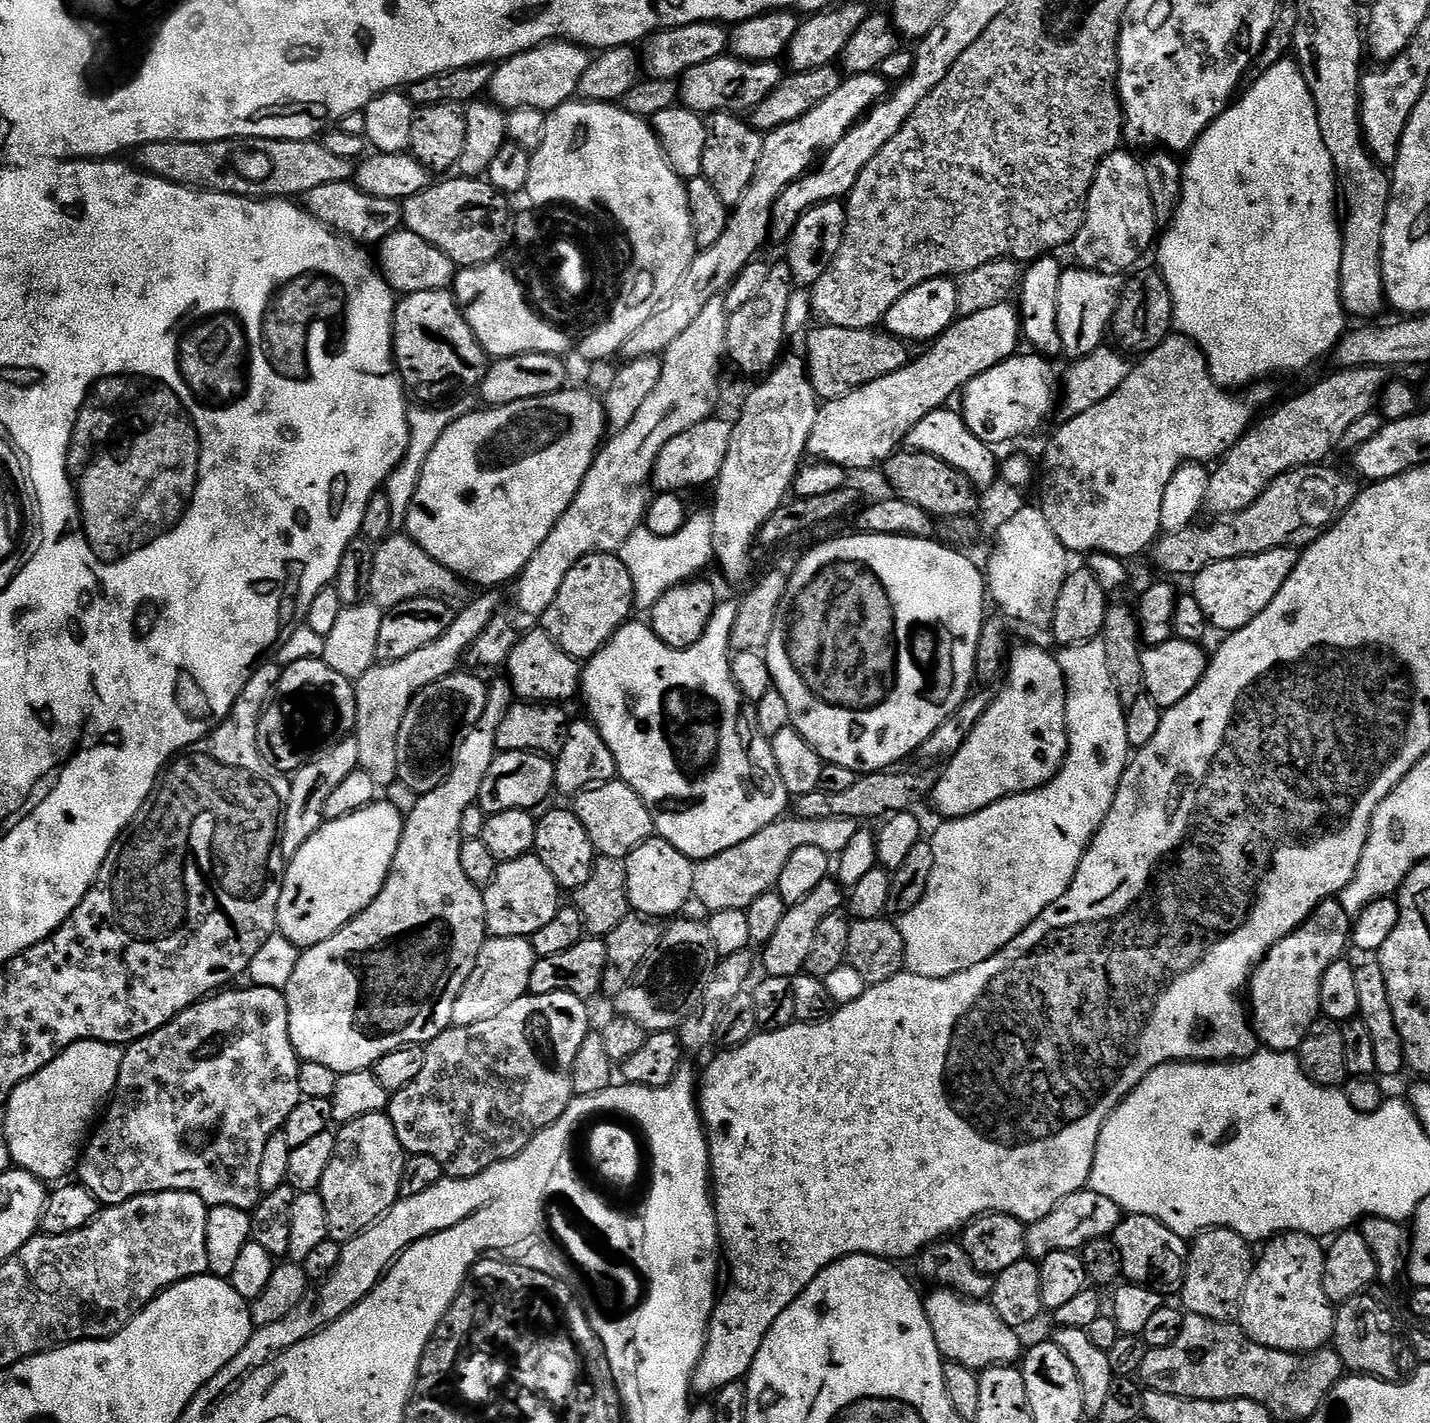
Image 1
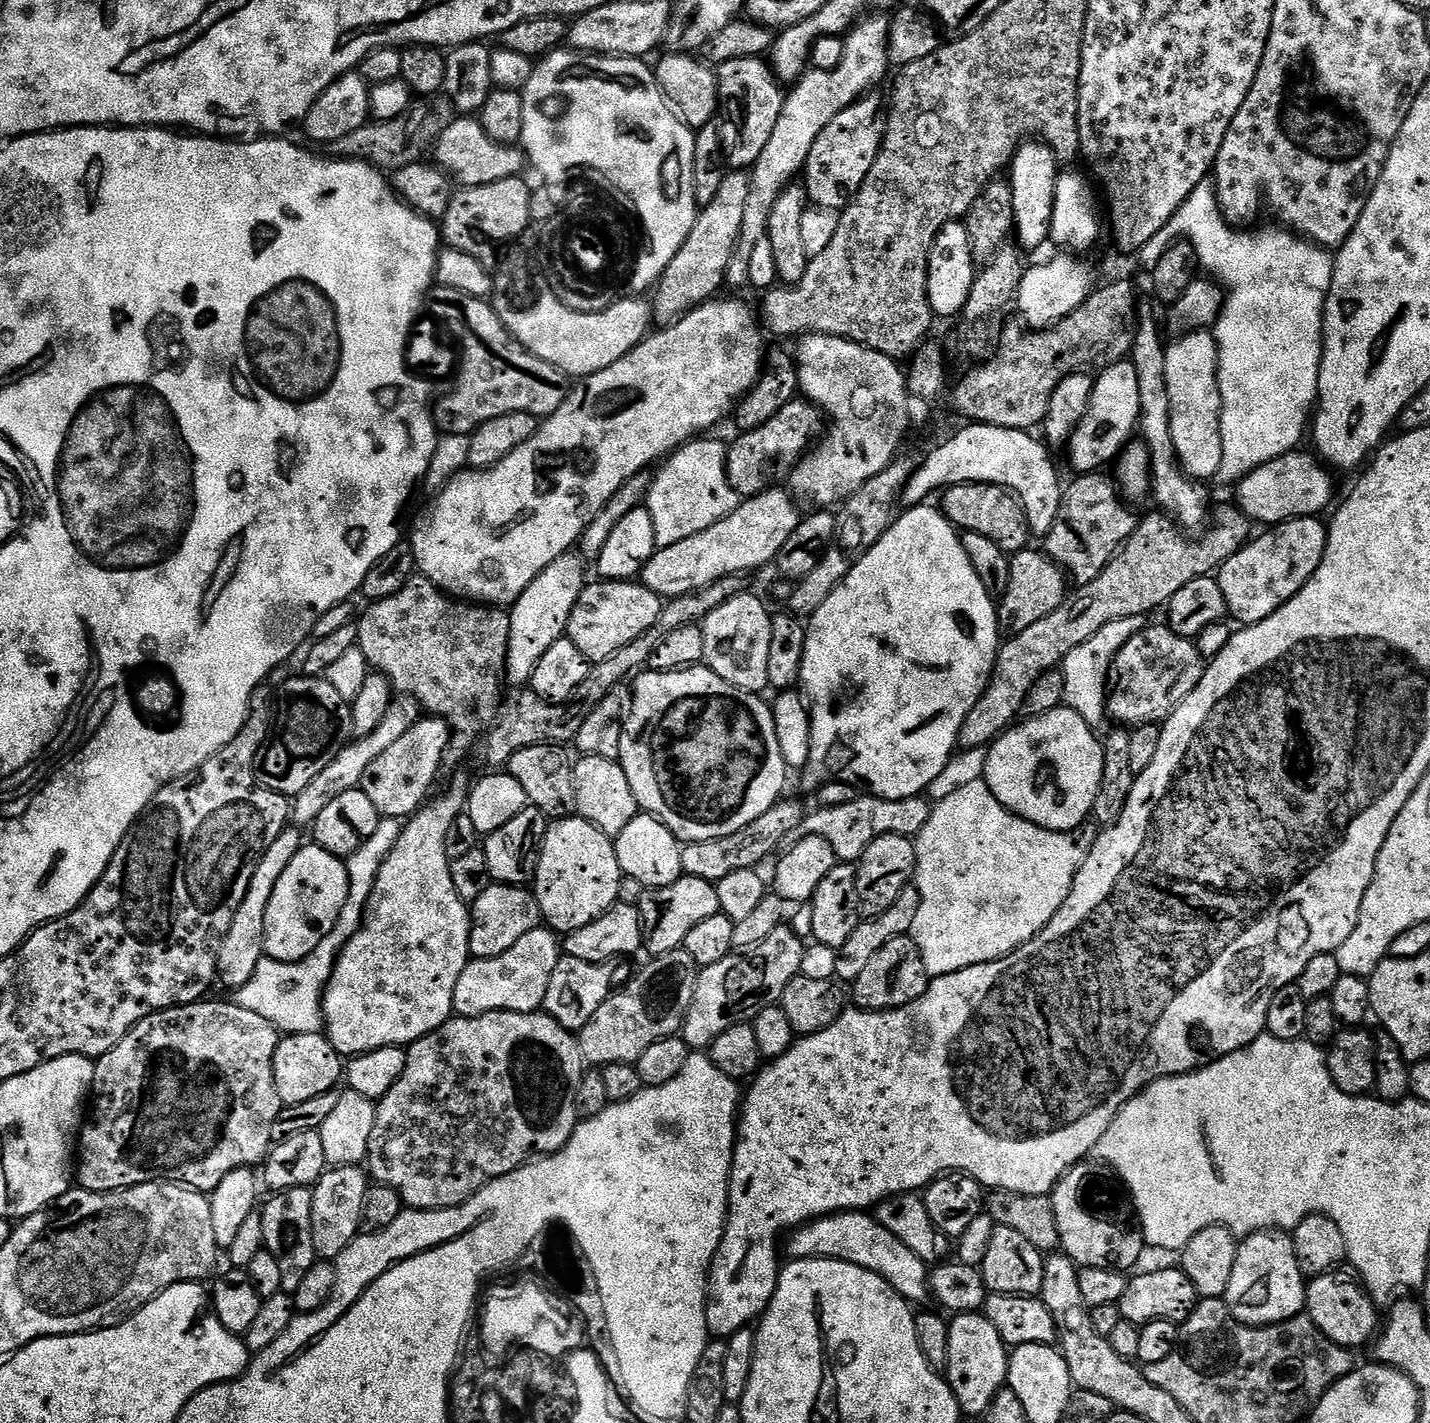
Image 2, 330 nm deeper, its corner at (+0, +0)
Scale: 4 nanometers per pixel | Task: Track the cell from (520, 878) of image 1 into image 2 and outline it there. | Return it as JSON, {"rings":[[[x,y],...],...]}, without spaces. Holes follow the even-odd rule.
{"rings":[[[492,883],[482,893],[482,898],[471,901],[472,933],[470,934],[470,953],[477,960],[494,958],[506,954],[518,938],[530,934],[530,930],[541,927],[542,917],[536,901],[535,891],[519,884]]]}

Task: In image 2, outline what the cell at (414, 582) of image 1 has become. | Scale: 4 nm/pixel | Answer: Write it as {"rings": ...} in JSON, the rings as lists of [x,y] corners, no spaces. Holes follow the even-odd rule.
{"rings":[[[414,574],[398,590],[398,594],[392,594],[390,598],[369,603],[368,609],[361,611],[358,616],[356,629],[358,638],[356,643],[366,654],[366,662],[369,669],[378,671],[392,683],[393,689],[400,696],[411,696],[421,709],[429,716],[436,716],[439,720],[448,723],[452,729],[452,743],[446,757],[447,763],[460,764],[468,756],[468,751],[475,744],[484,740],[484,748],[488,751],[488,760],[492,764],[507,765],[508,759],[518,750],[526,746],[538,746],[539,744],[567,745],[575,741],[578,730],[582,730],[582,722],[590,718],[592,710],[602,702],[616,688],[621,687],[628,675],[639,673],[651,661],[652,652],[662,642],[670,630],[678,630],[678,626],[687,624],[700,624],[710,614],[710,610],[718,610],[722,602],[730,602],[730,598],[740,595],[745,591],[745,577],[727,576],[718,578],[710,586],[706,586],[697,592],[691,592],[685,596],[671,597],[660,611],[660,617],[656,627],[646,630],[630,646],[622,646],[610,654],[610,658],[602,658],[602,662],[591,665],[586,674],[586,682],[574,690],[574,694],[565,704],[547,704],[538,694],[531,690],[520,690],[517,696],[508,696],[504,700],[504,688],[506,689],[506,654],[510,642],[510,615],[503,607],[485,606],[475,602],[461,602],[440,591],[440,587],[430,582],[426,577]]]}

